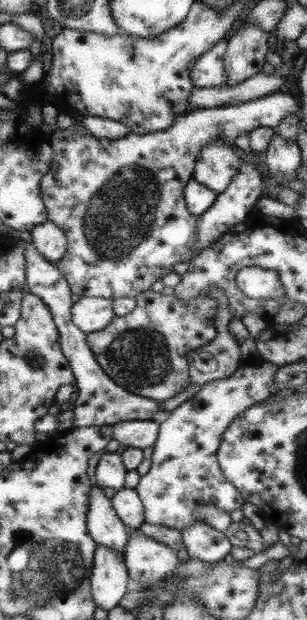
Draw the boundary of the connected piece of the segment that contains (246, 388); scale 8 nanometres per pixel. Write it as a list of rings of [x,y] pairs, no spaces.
[[[259,361],[253,366],[241,365],[231,375],[219,380],[211,380],[200,385],[199,390],[190,399],[186,399],[175,407],[167,419],[158,425],[158,434],[153,444],[151,466],[146,474],[138,478],[135,493],[143,506],[144,522],[152,525],[172,528],[181,532],[184,528],[197,523],[205,523],[205,520],[198,520],[194,516],[194,510],[201,504],[213,504],[217,510],[229,513],[239,510],[244,504],[243,498],[222,476],[219,464],[215,458],[217,446],[223,437],[223,430],[229,427],[231,421],[251,408],[273,396],[278,388],[274,385],[274,376],[278,366],[267,361]]]

